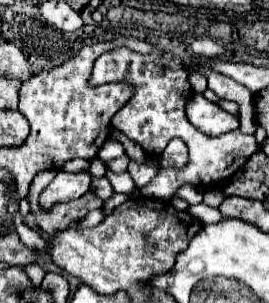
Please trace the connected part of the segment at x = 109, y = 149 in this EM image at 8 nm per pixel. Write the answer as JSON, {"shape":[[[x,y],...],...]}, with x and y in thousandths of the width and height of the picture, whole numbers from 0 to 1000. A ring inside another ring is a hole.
{"shape":[[[401,459],[372,492],[364,515],[372,515],[375,528],[387,535],[401,535],[401,528],[420,528],[431,521],[446,521],[446,515],[461,515],[465,492],[457,479],[442,469],[424,469]]]}

